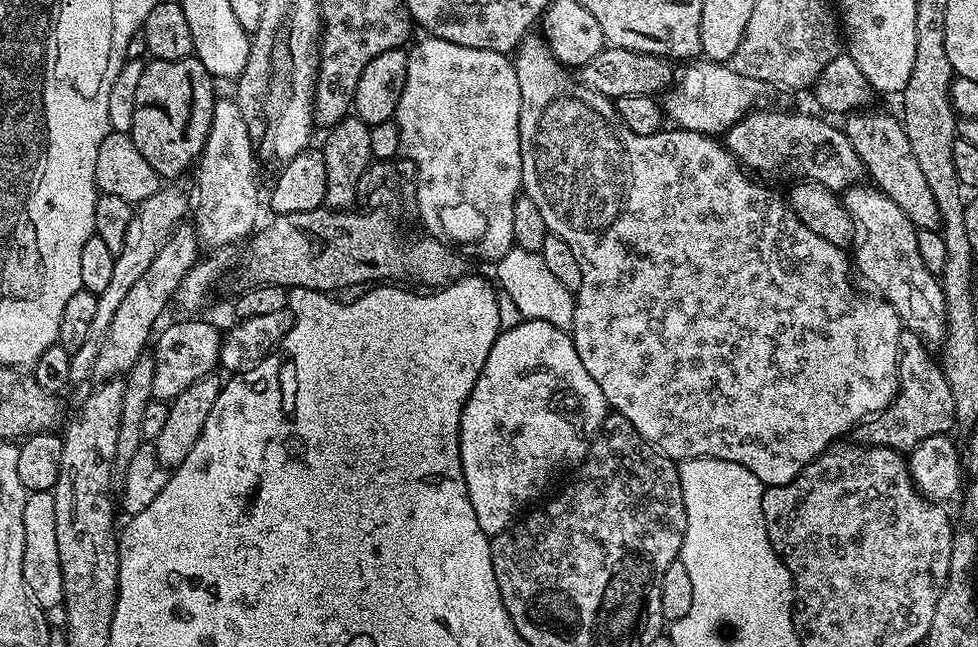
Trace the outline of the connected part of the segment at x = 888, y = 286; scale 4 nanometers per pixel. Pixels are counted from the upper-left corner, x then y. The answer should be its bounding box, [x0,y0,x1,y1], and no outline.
[842,186,946,346]

